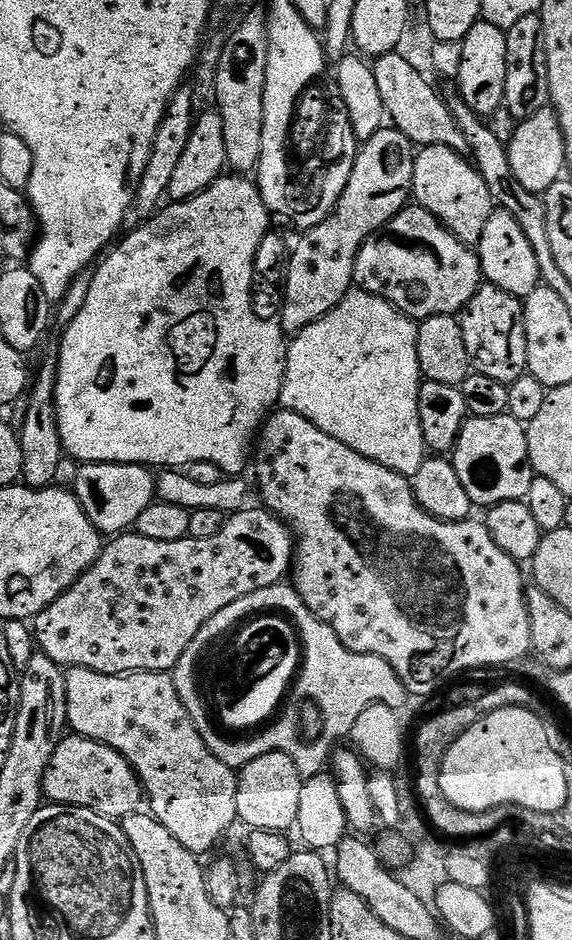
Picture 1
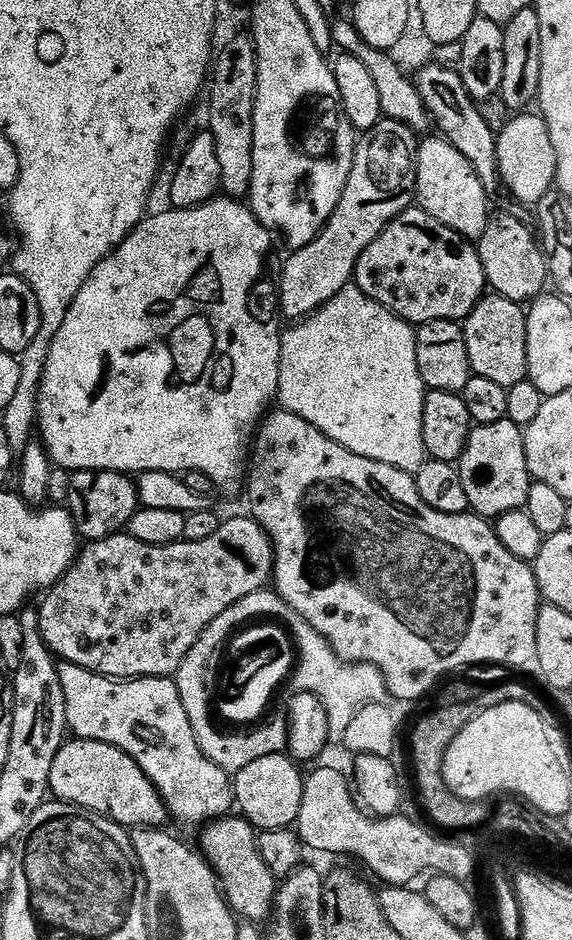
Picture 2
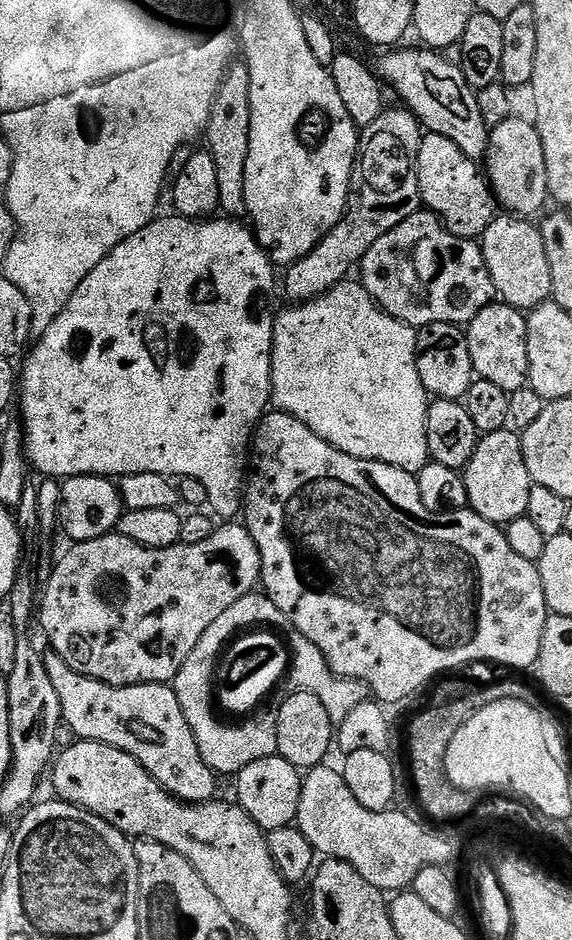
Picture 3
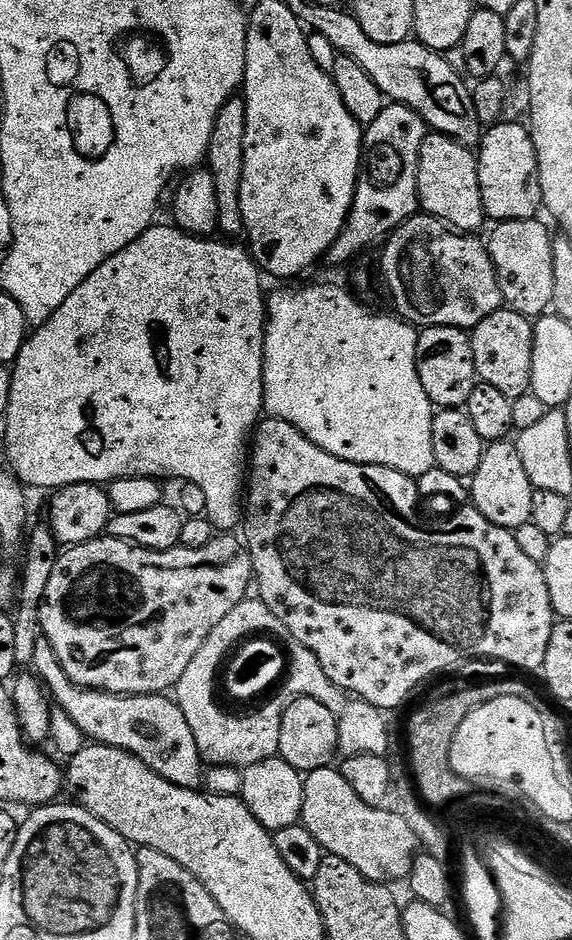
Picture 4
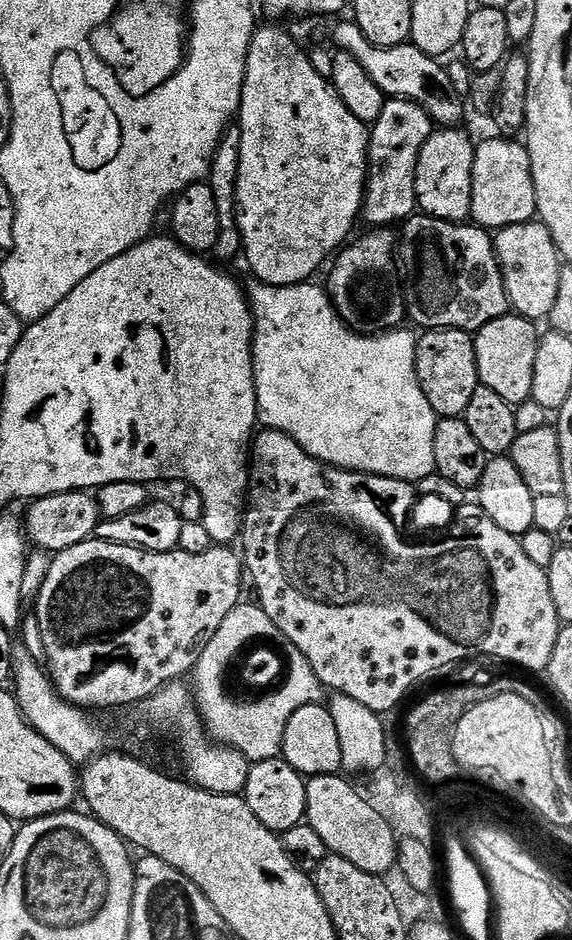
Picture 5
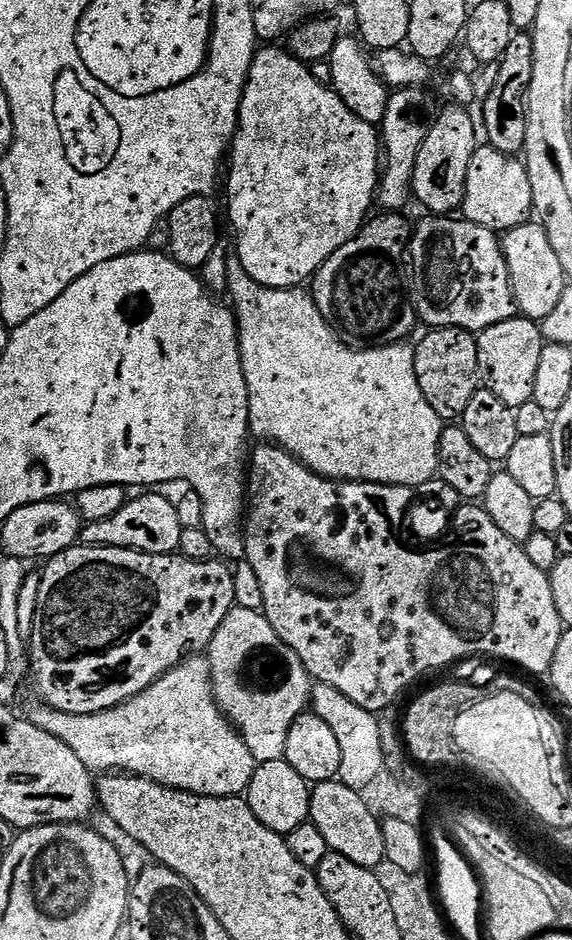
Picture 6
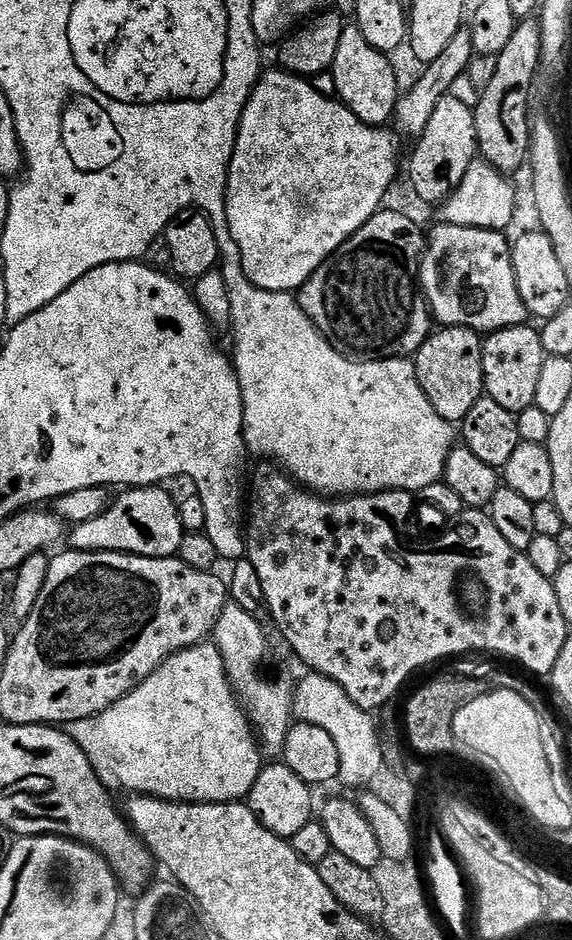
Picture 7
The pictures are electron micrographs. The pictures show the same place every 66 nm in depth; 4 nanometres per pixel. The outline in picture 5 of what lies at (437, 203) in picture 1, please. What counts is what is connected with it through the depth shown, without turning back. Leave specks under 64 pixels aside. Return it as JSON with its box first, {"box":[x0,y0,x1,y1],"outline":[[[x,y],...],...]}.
{"box":[416,126,476,224],"outline":[[[444,126],[433,131],[432,136],[422,146],[416,171],[416,203],[419,211],[434,219],[448,220],[450,223],[463,224],[472,215],[472,171],[476,144],[456,126]]]}

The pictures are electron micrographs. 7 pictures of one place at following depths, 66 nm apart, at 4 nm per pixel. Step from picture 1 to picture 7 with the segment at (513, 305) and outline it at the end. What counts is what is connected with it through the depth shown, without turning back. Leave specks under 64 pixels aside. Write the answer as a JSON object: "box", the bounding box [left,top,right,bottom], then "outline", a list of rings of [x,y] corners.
{"box":[482,323,546,414],"outline":[[[527,323],[510,326],[483,337],[482,374],[485,393],[505,410],[517,414],[535,405],[538,378],[542,374],[542,362],[546,355],[539,331],[530,327]]]}

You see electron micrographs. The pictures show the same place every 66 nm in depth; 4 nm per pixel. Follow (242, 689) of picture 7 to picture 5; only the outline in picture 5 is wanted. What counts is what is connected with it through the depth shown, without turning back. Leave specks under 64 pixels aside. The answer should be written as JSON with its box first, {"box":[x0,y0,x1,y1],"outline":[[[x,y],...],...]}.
{"box":[194,602,326,764],"outline":[[[241,602],[237,604],[230,614],[226,614],[222,626],[218,626],[214,638],[202,650],[194,669],[196,676],[196,686],[194,685],[195,708],[200,713],[203,726],[207,735],[211,737],[217,745],[224,745],[233,748],[238,754],[242,754],[252,764],[257,764],[263,760],[269,760],[282,753],[282,742],[286,734],[286,722],[290,722],[290,717],[302,706],[311,704],[324,704],[326,700],[326,689],[324,683],[314,674],[314,666],[302,658],[302,650],[294,646],[294,642],[288,640],[288,678],[287,680],[304,680],[304,692],[300,696],[272,696],[276,694],[264,694],[261,700],[248,700],[252,698],[237,698],[224,693],[224,664],[228,664],[228,656],[244,644],[244,640],[252,640],[252,636],[272,636],[278,642],[287,640],[286,634],[274,626],[274,621],[268,617],[266,610],[260,608],[259,603]]]}

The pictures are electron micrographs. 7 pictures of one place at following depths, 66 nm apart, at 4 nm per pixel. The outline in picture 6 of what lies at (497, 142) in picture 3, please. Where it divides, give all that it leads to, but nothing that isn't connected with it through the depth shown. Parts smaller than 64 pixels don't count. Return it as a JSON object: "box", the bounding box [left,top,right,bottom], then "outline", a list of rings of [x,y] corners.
{"box":[462,146,532,234],"outline":[[[491,146],[477,147],[474,158],[470,158],[468,185],[462,205],[463,219],[503,234],[525,223],[532,215],[530,174],[523,159],[508,156]]]}

